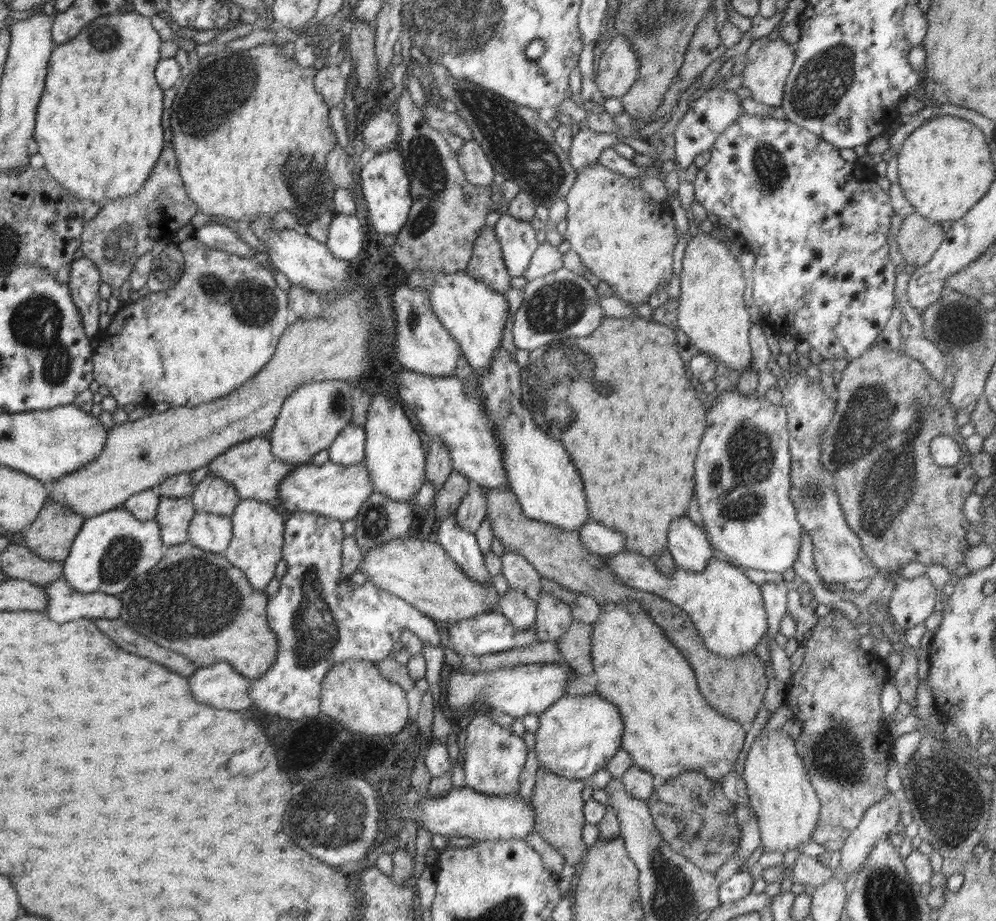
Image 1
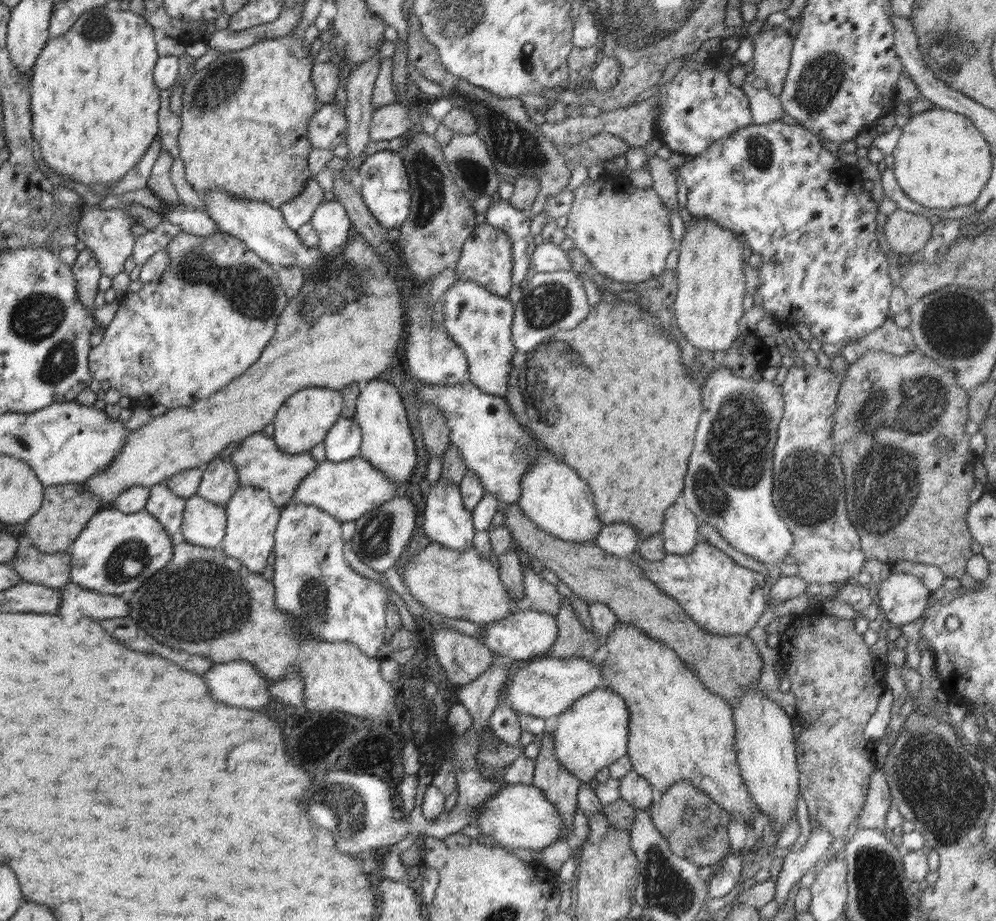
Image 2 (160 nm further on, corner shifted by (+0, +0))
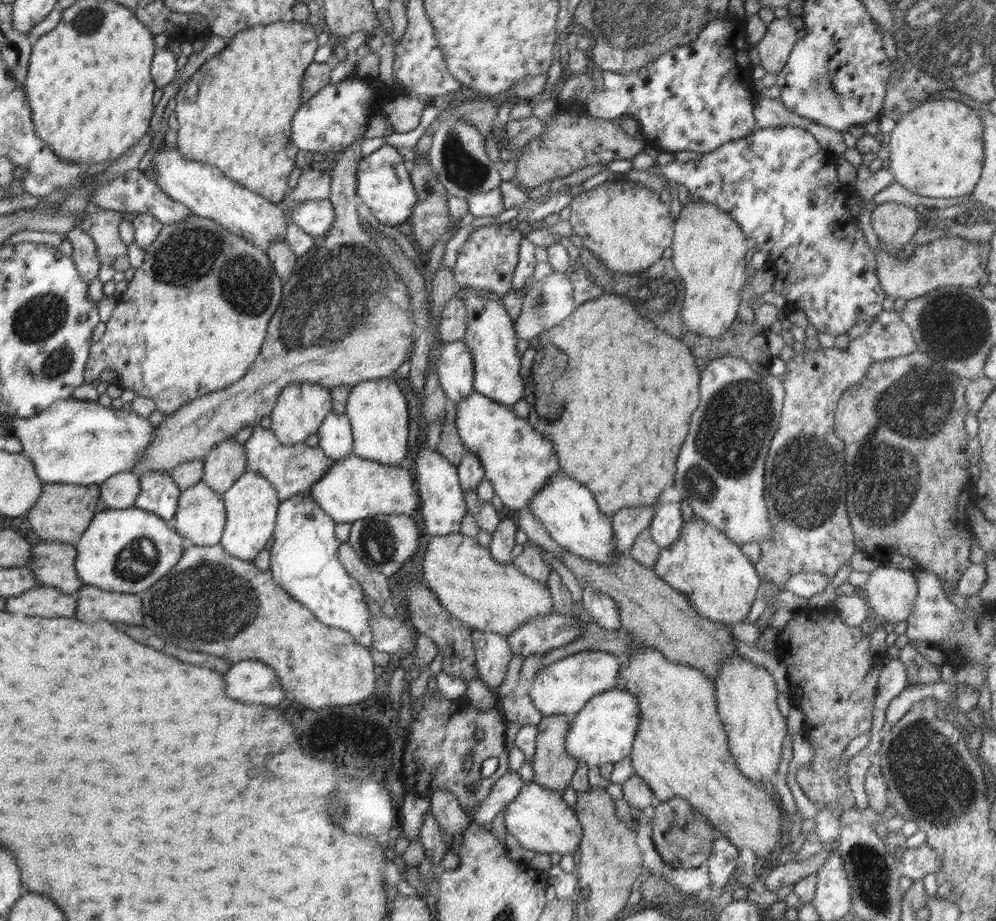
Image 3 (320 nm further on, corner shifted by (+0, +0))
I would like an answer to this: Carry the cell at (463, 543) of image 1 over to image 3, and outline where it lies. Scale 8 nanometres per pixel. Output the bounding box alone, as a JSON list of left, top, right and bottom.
[416,443,468,536]

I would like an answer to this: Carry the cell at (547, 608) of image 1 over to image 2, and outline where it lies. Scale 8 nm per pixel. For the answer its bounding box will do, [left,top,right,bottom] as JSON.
[523,559,561,616]

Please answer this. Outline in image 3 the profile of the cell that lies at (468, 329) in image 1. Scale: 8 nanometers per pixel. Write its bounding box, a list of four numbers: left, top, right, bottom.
[458,287,524,408]

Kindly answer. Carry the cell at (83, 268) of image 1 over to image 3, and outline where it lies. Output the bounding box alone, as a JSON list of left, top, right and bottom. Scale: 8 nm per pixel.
[64,226,101,286]

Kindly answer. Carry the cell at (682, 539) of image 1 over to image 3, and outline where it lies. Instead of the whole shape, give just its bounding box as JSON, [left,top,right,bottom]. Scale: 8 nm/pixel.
[648,484,686,548]

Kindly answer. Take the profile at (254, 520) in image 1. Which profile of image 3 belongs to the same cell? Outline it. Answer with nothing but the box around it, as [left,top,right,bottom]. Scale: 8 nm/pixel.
[220,472,280,561]

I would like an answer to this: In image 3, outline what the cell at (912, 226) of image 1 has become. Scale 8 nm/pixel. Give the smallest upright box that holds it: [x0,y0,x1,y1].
[871,201,925,250]

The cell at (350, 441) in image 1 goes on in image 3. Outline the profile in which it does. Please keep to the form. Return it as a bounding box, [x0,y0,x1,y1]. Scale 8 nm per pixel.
[317,413,354,461]

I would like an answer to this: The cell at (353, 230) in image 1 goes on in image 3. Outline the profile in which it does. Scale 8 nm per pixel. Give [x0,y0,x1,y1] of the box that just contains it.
[280,199,335,240]

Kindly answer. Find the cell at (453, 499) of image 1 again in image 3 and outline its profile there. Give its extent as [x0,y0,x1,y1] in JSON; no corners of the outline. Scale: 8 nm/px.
[437,402,467,468]

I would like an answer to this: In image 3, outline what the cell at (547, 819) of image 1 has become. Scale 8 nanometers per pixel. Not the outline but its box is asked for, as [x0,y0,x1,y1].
[531,716,579,797]

